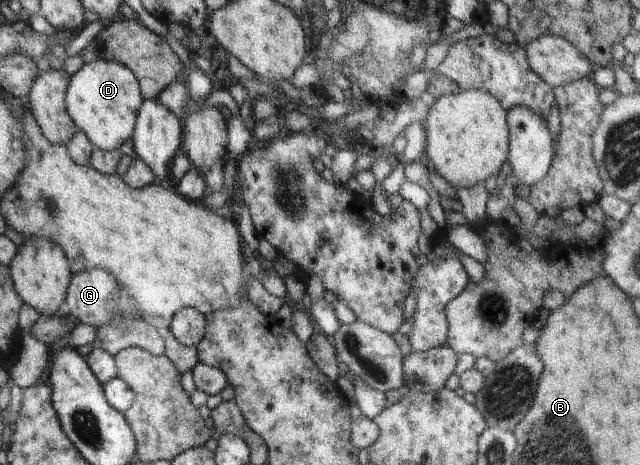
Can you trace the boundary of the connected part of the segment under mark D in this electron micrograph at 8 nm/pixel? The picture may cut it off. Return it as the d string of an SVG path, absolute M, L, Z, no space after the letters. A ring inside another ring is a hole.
M97 60L84 66L70 77L66 91L66 108L75 126L92 142L105 151L120 149L132 138L138 109L143 96L134 73L116 61Z

